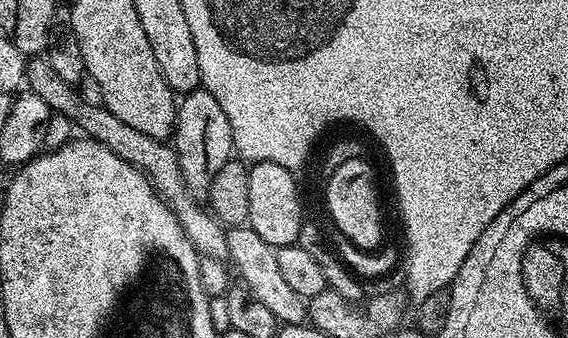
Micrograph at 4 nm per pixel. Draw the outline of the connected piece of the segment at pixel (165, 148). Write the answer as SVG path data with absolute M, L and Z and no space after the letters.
M33 57L28 60L25 68L25 83L28 90L43 97L43 101L47 101L49 108L56 114L58 111L59 114L74 119L85 130L82 132L88 138L102 143L115 152L120 159L131 164L132 167L138 167L149 178L153 188L165 200L166 205L175 213L183 233L187 233L187 237L193 248L196 249L198 256L222 261L228 260L226 228L218 223L202 204L202 208L197 204L200 202L189 192L183 181L183 173L179 169L179 157L168 142L152 139L147 137L147 133L139 133L139 129L131 129L131 125L123 125L123 121L119 121L119 117L106 111L104 106L89 105L87 101L81 99L80 94L74 90L70 83L63 81L59 77L59 73L55 73L55 69L51 69L48 58Z

